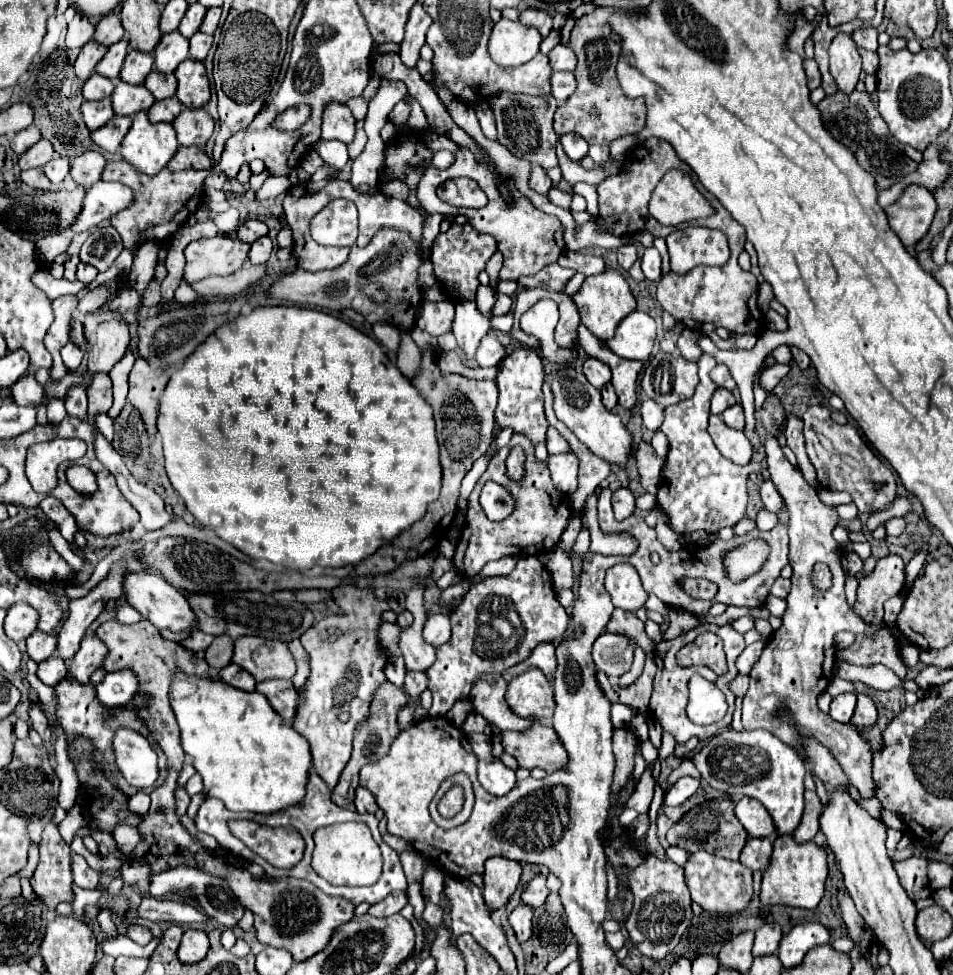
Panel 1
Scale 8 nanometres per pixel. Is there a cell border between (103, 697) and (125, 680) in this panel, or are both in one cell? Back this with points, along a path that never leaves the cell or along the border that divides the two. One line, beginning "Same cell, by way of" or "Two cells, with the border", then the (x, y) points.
Same cell, by way of (110, 683)

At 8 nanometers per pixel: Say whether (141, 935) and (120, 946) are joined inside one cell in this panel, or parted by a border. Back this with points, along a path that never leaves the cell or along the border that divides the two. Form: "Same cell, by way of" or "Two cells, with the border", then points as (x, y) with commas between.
Two cells, with the border (127, 936), (131, 938), (135, 943), (137, 943), (137, 945), (141, 946), (148, 945), (153, 940), (154, 937)

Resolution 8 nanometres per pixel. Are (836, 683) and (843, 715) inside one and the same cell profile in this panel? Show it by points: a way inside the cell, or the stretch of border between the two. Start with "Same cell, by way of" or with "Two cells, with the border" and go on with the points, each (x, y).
Two cells, with the border (834, 698), (838, 697), (839, 695), (842, 695), (843, 693), (856, 694)

